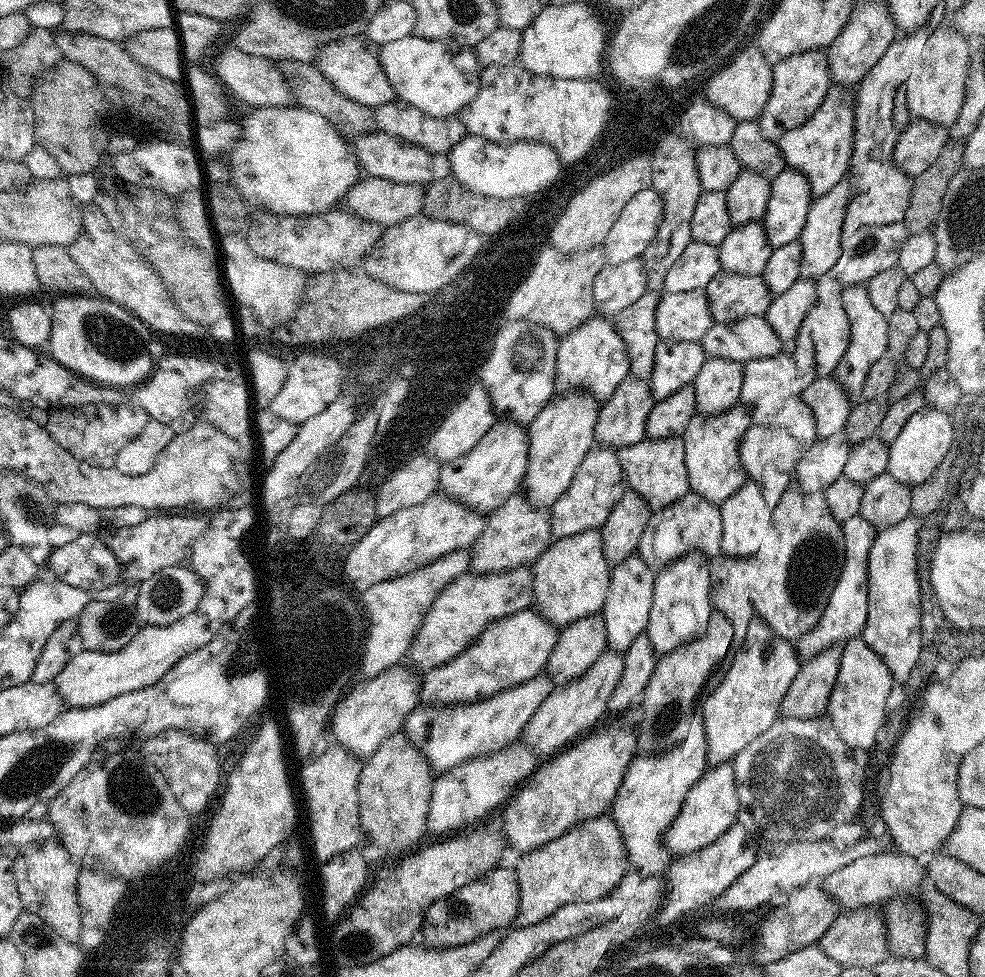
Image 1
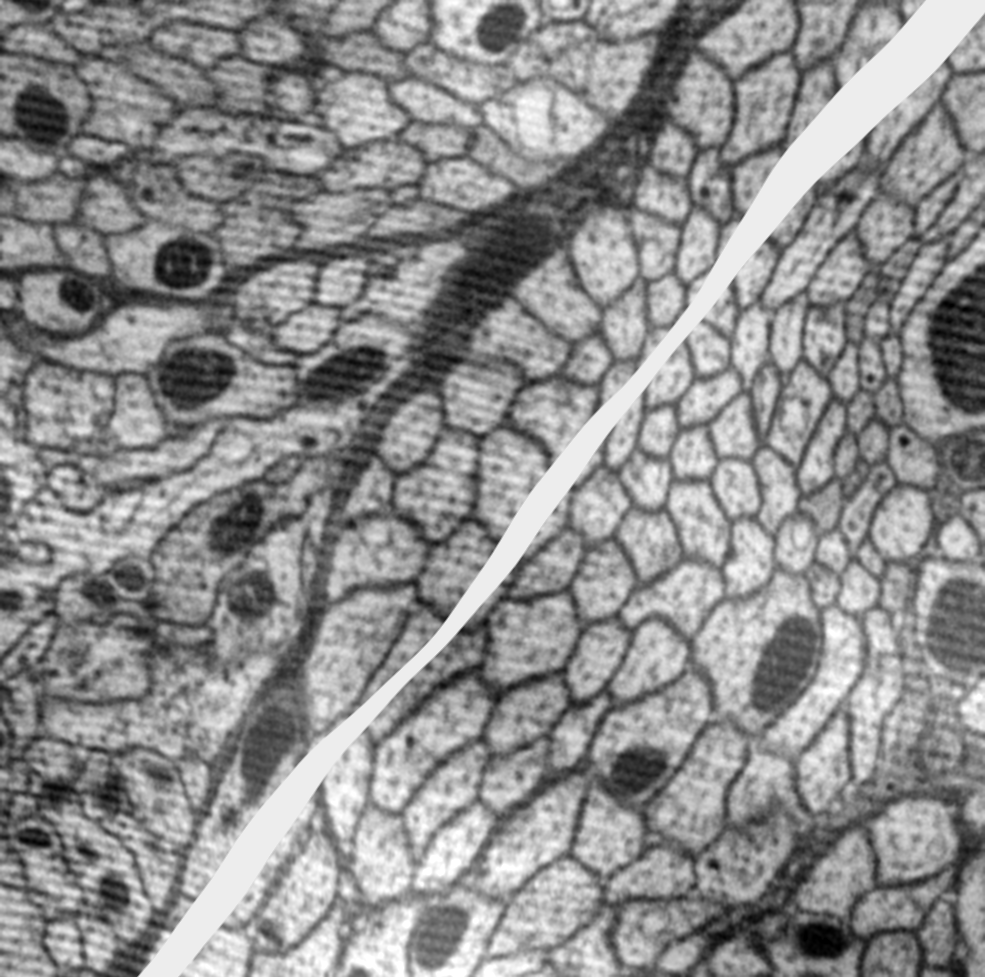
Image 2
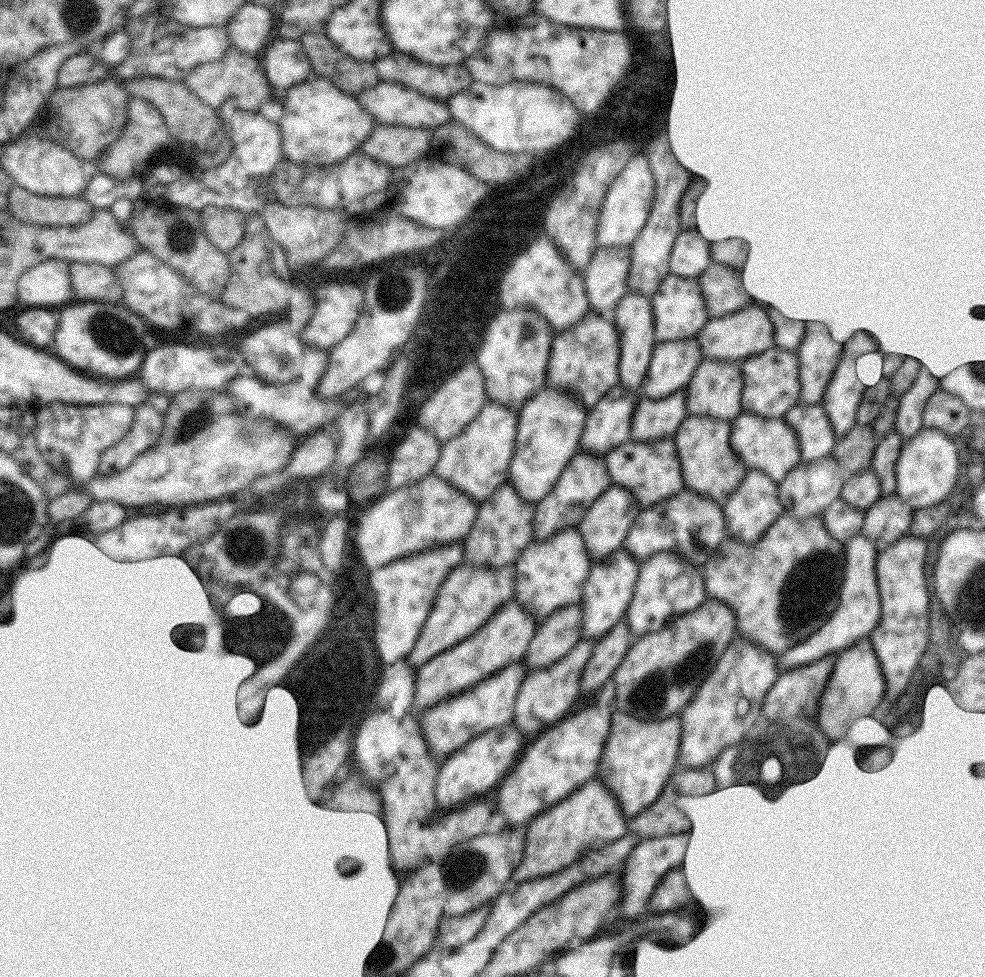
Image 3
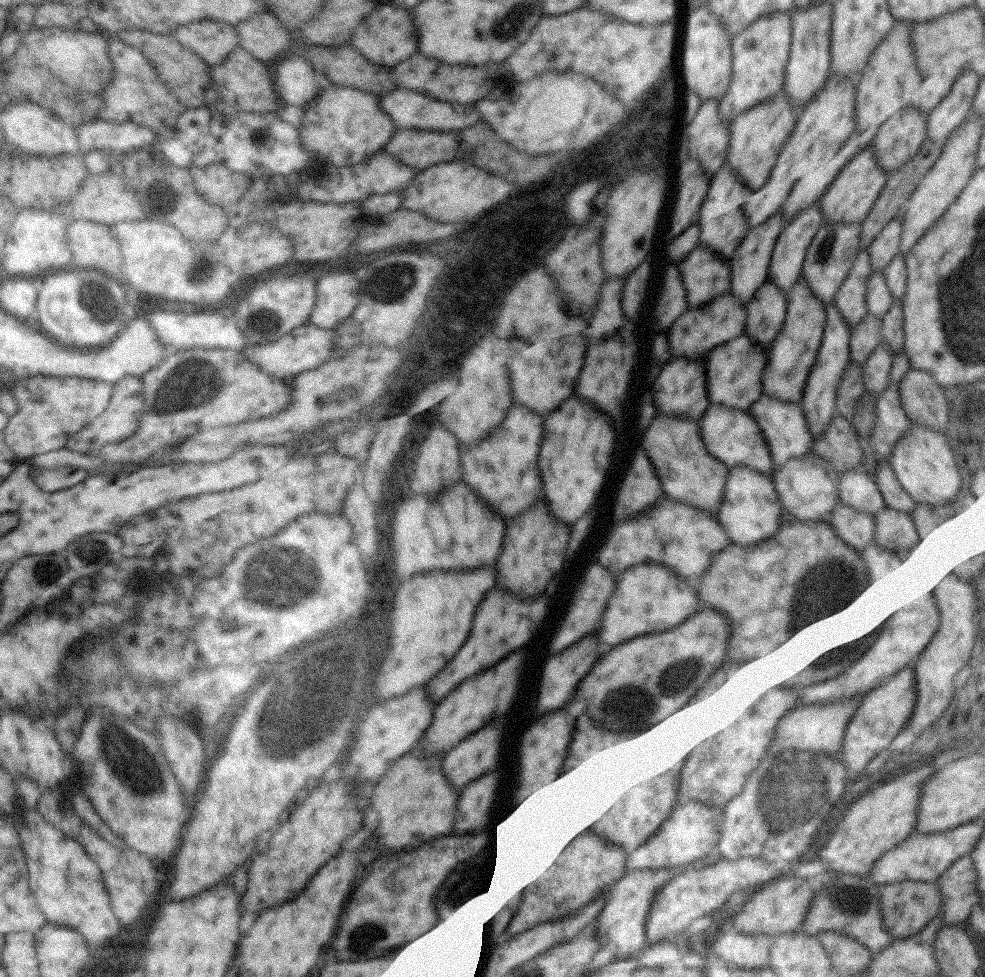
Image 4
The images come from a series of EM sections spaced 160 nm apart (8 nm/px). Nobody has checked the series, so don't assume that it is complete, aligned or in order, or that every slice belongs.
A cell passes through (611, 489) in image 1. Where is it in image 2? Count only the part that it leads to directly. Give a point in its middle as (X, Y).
(548, 572)

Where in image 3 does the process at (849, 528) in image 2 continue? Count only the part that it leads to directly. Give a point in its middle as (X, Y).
(908, 422)

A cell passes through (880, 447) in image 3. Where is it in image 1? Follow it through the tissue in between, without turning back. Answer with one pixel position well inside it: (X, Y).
(895, 421)

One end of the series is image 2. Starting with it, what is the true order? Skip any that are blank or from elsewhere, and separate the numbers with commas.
2, 4, 3, 1

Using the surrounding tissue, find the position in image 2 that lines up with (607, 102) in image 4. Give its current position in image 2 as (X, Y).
(580, 122)

